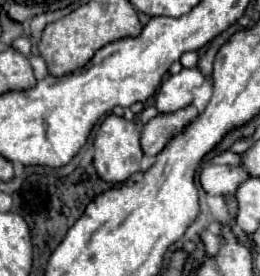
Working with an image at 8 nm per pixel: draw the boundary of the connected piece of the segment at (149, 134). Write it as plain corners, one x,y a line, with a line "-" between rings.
186,106
172,114
158,114
152,118
144,128
140,136
140,144
146,156
156,156
162,152
162,148
178,136
178,132
184,132
190,122
194,122
198,116
198,110
194,106

